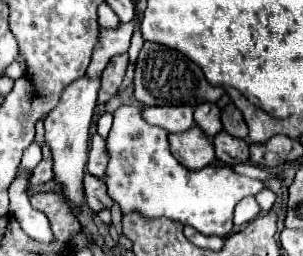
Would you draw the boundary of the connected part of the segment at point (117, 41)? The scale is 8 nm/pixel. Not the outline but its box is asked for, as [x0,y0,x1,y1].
[86,16,138,76]

